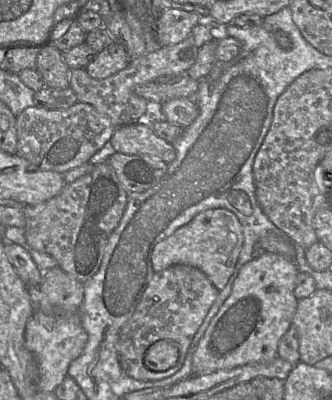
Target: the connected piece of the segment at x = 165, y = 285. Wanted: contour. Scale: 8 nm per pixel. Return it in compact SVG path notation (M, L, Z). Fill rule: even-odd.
M175 264L155 272L133 315L121 328L118 340L119 362L123 371L136 380L155 381L178 372L185 360L193 337L203 323L219 290L200 269ZM159 340L172 340L179 349L176 364L165 371L151 371L143 362L146 350Z

